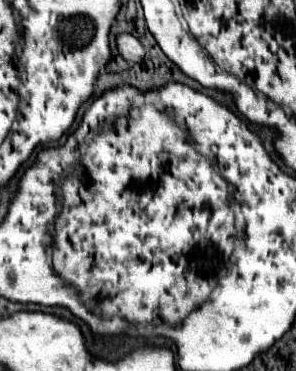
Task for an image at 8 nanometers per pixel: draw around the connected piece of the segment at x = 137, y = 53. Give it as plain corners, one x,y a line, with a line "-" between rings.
126,32
118,34
116,36
116,46
118,46
118,52
122,54
122,58
130,64
140,62
144,58
144,48
132,34
126,34

